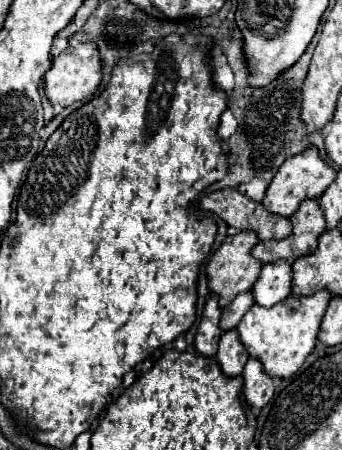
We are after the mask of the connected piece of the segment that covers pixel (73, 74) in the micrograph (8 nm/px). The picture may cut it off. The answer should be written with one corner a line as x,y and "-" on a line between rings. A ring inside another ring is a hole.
87,41
87,45
71,45
53,59
51,69
45,73
45,95
51,105
69,107
77,101
91,97
101,83
101,61
99,49

